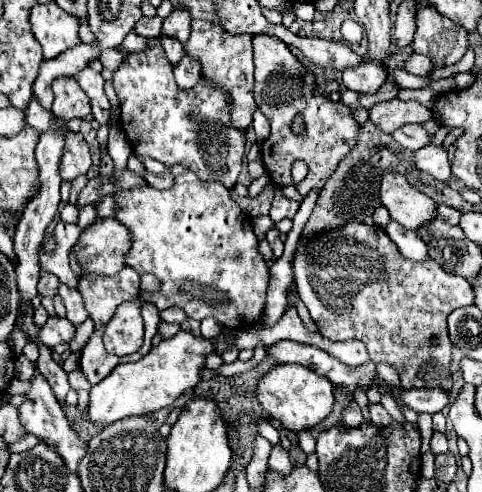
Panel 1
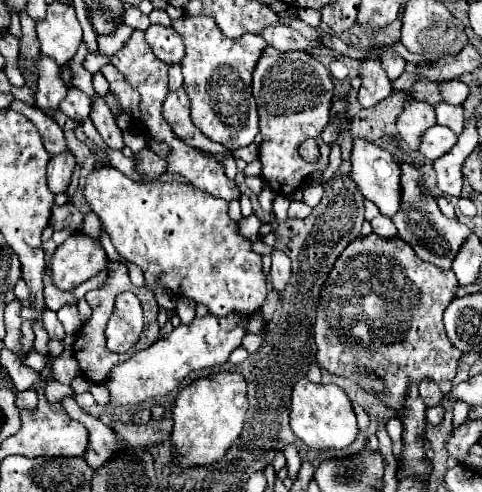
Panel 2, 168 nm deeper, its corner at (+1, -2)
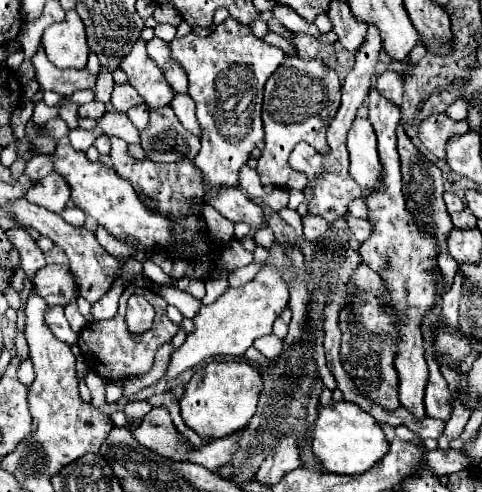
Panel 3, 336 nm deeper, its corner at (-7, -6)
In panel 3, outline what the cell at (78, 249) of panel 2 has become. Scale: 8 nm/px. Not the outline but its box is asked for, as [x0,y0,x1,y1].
[34,265,80,307]

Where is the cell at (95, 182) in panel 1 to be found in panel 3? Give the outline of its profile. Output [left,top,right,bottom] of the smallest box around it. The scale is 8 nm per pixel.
[14,199,120,303]

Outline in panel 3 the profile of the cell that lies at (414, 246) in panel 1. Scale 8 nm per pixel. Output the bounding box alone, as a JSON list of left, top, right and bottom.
[348,215,372,243]

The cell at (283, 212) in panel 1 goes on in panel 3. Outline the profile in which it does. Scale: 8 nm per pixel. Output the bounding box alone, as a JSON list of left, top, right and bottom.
[302,215,328,239]

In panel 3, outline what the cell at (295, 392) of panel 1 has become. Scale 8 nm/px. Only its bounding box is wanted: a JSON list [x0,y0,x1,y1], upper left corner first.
[310,401,388,473]

